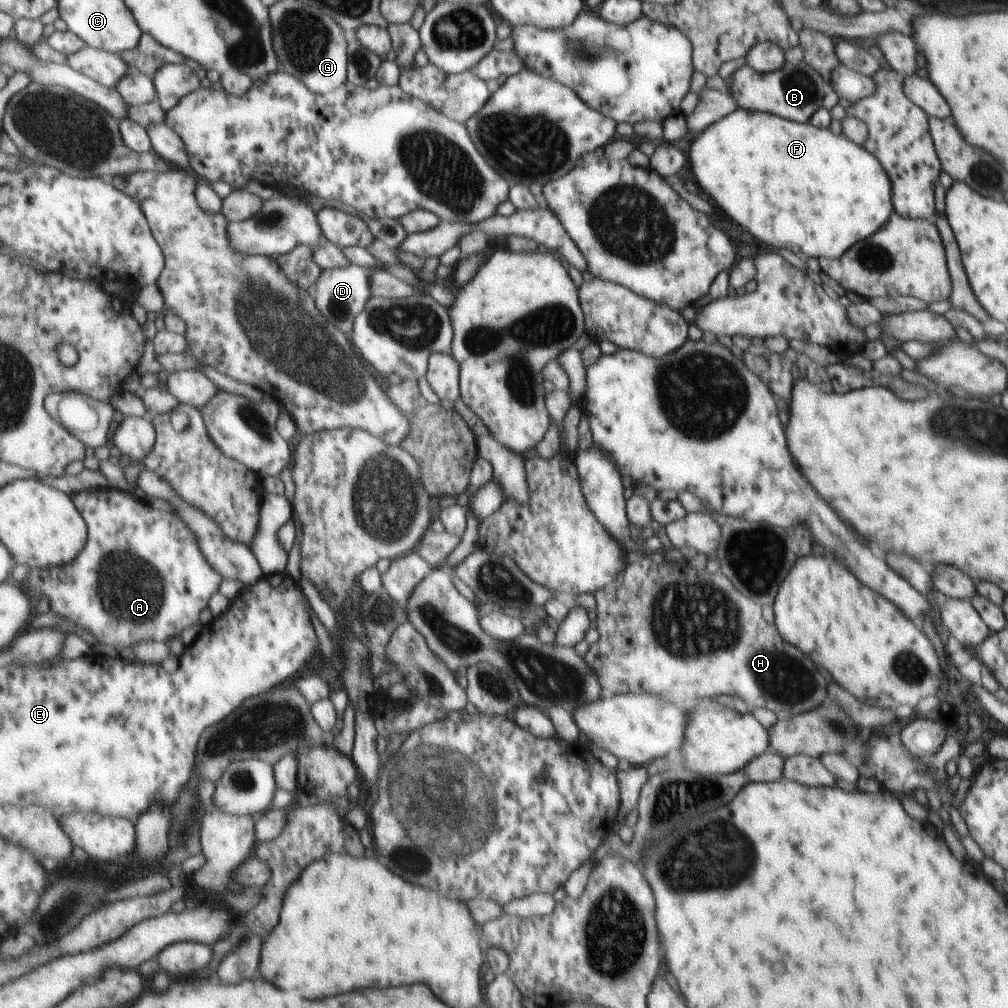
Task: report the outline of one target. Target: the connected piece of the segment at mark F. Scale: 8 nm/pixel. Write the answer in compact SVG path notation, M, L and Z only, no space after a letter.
M735 108L733 112L704 128L701 134L693 138L689 152L687 152L689 168L691 168L691 174L695 178L695 184L699 186L701 192L705 192L711 198L711 202L717 208L721 208L721 212L733 224L737 224L739 228L749 232L755 240L759 240L765 246L771 246L777 250L783 248L783 250L789 250L791 254L801 254L807 259L838 259L847 248L851 247L851 244L855 244L857 240L861 240L865 236L871 236L887 220L887 216L893 210L889 196L890 179L886 175L885 169L882 168L881 162L877 157L868 153L866 149L862 149L859 145L849 141L843 134L835 136L828 128L815 128L811 123L791 124L791 122L785 122L776 116Z

